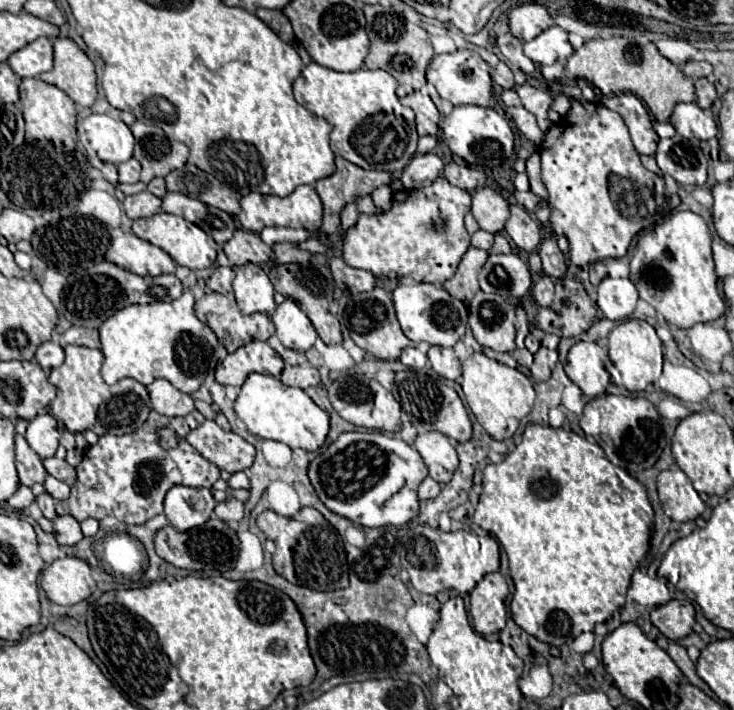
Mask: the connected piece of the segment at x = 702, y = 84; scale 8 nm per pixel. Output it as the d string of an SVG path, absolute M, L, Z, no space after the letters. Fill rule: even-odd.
M699 78L695 80L695 94L697 94L697 104L707 110L713 106L713 102L717 100L717 92L715 92L715 86L709 78Z

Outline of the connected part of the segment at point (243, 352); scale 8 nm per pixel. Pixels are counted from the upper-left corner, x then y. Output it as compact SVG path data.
M251 342L229 354L215 370L215 380L223 386L241 386L251 372L279 376L283 370L281 356L267 342Z

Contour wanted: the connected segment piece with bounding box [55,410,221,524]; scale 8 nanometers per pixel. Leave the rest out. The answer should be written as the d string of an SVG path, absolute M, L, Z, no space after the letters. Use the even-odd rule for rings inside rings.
M151 410L143 428L123 436L99 436L99 442L87 448L81 464L77 466L79 478L71 488L71 496L55 504L57 514L71 514L77 522L83 522L85 518L103 520L105 516L113 516L125 524L143 524L163 512L163 498L169 488L181 484L211 490L211 486L221 478L219 468L187 444L185 436L195 428L199 428L199 420L193 414L169 418ZM159 426L173 428L181 440L179 446L171 450L159 448L155 434Z

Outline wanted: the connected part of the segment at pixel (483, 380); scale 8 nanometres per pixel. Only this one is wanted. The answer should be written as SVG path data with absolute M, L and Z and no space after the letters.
M477 352L463 362L461 388L471 412L495 440L511 438L521 418L525 418L531 412L535 402L533 382L525 374L521 374L517 368L509 368L505 364L499 364L497 360L487 358L483 352Z

